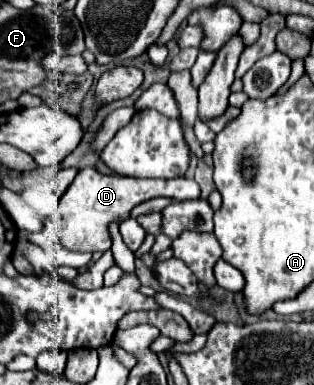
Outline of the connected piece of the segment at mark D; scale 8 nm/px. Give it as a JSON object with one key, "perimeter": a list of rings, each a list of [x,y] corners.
{"perimeter":[[[85,168],[77,172],[73,184],[69,186],[67,194],[63,196],[57,208],[59,216],[63,218],[61,242],[69,250],[77,250],[77,252],[105,252],[111,248],[111,236],[107,232],[109,222],[117,218],[125,218],[133,210],[133,206],[157,196],[167,196],[175,200],[193,200],[199,198],[199,194],[201,194],[199,184],[191,178],[143,180],[143,178],[103,174],[97,168]]]}

